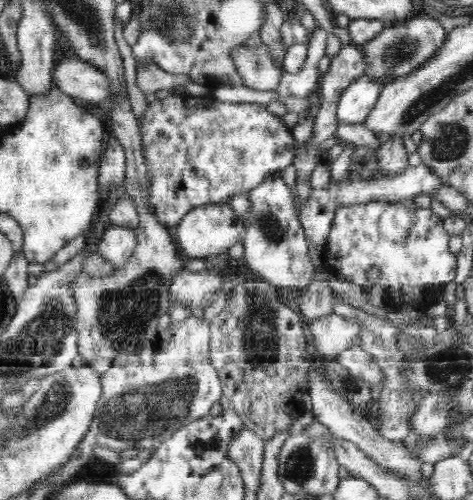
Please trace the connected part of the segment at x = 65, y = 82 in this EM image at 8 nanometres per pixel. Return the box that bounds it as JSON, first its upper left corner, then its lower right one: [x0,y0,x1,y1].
[52,56,110,103]

